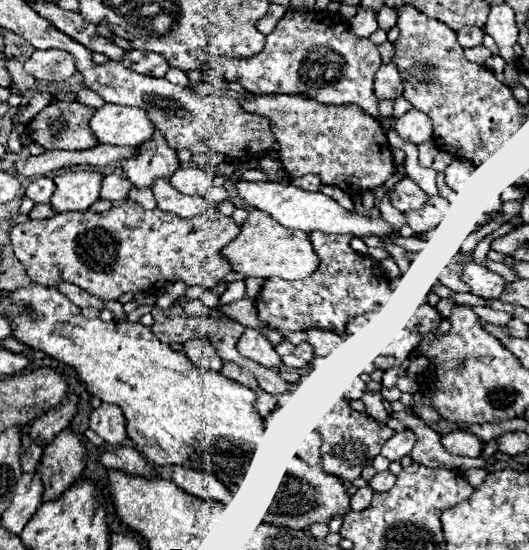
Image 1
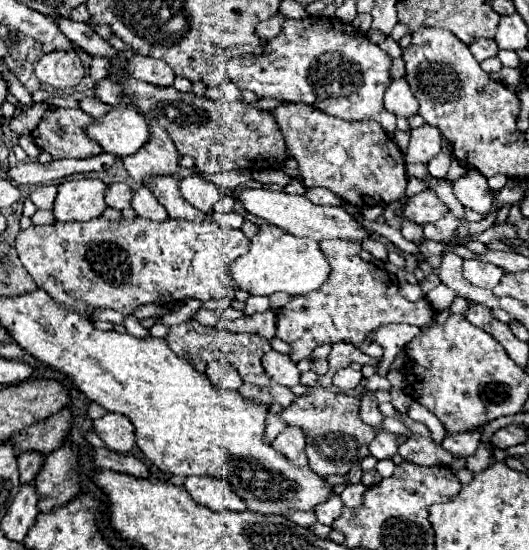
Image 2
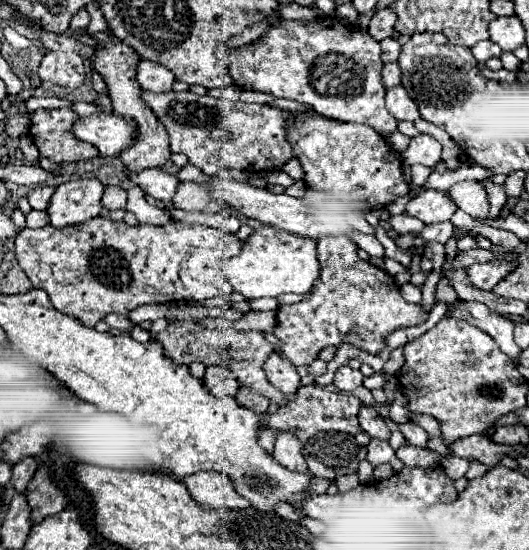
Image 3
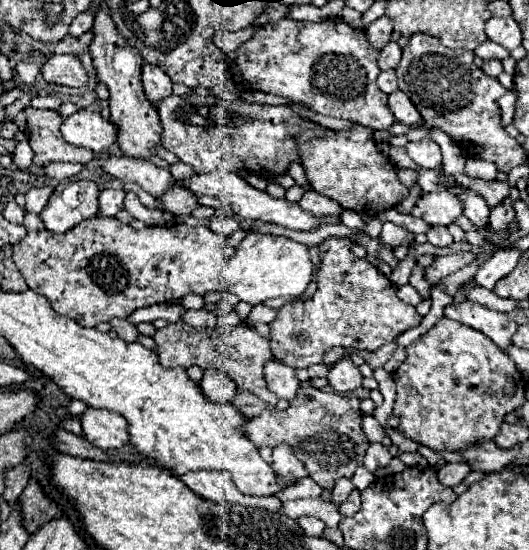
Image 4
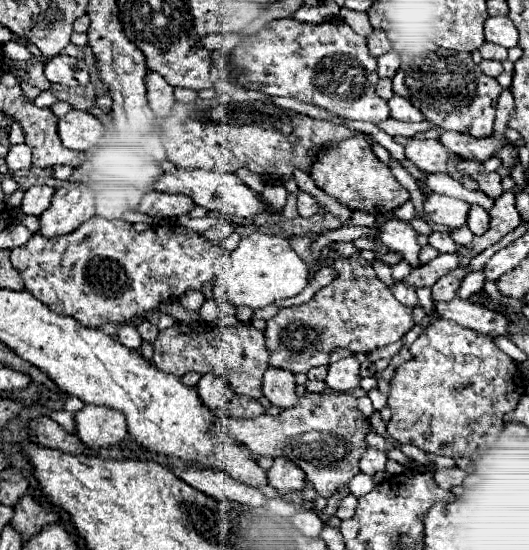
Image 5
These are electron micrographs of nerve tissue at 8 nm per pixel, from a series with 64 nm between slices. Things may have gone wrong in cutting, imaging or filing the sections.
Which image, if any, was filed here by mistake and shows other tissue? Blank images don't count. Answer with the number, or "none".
none

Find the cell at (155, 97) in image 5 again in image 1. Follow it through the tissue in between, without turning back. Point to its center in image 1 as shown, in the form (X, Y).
(148, 63)

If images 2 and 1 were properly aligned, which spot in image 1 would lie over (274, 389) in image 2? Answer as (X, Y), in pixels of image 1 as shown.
(254, 374)

